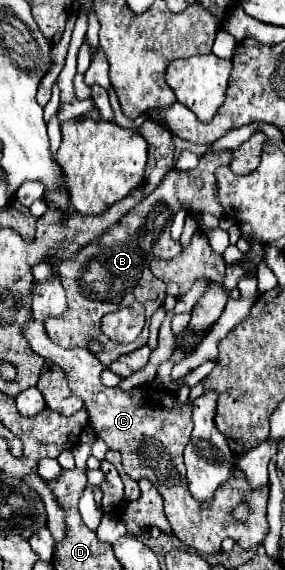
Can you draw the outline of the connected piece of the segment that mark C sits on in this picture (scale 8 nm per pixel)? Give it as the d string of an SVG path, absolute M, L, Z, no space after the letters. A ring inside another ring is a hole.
M30 319L24 327L22 335L26 337L30 349L50 359L52 363L60 365L68 371L70 389L84 401L84 407L92 419L94 433L106 441L108 449L116 449L122 453L122 467L128 477L132 479L152 479L154 485L160 489L160 495L164 499L166 517L170 521L170 527L174 535L188 547L200 551L200 553L218 553L220 543L226 537L232 537L236 543L240 543L242 549L252 549L260 545L268 531L268 519L266 519L266 503L268 503L268 487L260 487L260 491L254 491L250 483L246 481L244 473L242 477L230 477L214 497L214 503L198 503L190 499L190 493L186 491L186 467L184 467L184 447L190 441L192 433L192 405L178 405L174 409L162 407L162 399L170 397L160 389L152 387L136 387L130 393L124 393L120 389L104 387L100 381L102 363L84 347L72 347L64 349L50 341L46 335L44 323L38 319ZM240 503L246 503L250 511L256 517L248 517L246 521L240 521L232 515L234 507Z

